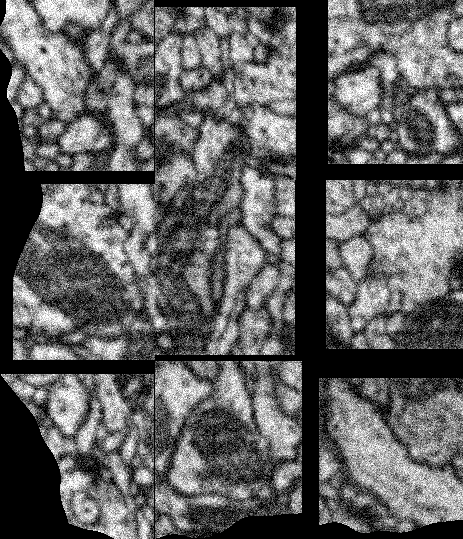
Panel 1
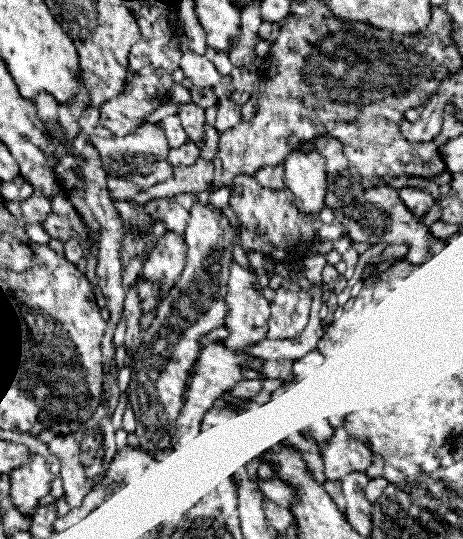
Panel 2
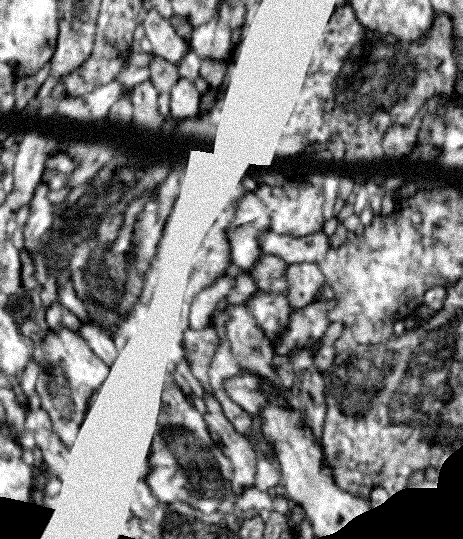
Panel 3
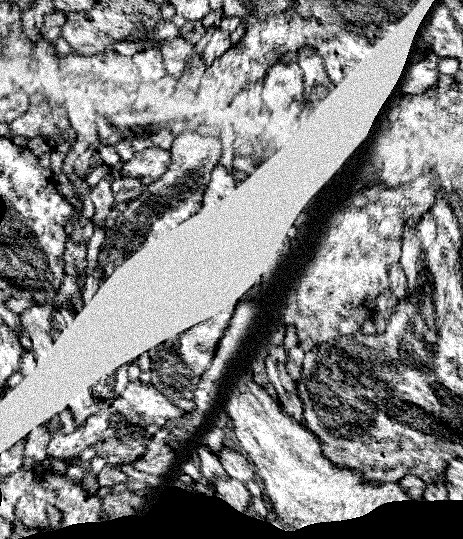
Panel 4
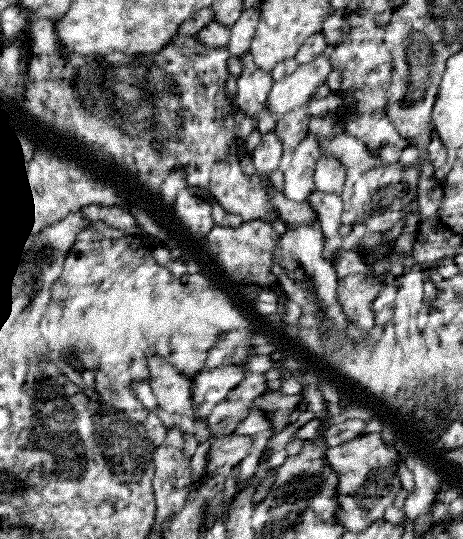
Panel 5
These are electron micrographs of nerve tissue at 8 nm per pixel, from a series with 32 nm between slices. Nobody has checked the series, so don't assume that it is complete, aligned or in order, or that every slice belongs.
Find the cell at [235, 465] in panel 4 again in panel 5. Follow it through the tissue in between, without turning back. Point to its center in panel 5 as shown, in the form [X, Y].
[214, 538]

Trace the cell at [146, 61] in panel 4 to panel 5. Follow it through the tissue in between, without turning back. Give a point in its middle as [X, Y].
[328, 174]

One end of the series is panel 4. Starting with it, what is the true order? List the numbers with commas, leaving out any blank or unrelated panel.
4, 2, 1, 3, 5

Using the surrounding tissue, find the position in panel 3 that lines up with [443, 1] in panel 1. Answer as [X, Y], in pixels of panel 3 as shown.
[388, 101]

